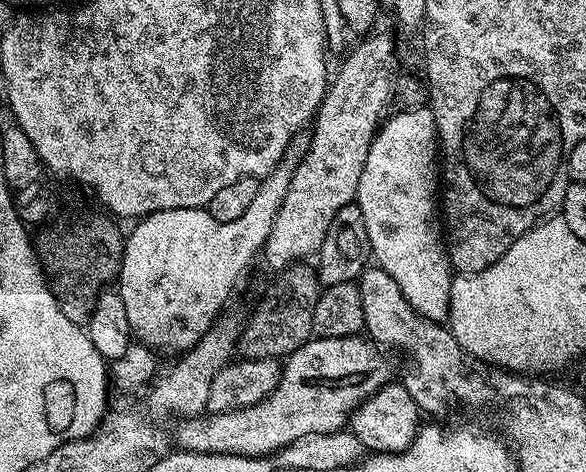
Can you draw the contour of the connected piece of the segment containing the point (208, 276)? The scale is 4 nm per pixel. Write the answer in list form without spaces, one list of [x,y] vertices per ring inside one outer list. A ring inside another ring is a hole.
[[[294,140],[283,160],[266,177],[260,178],[260,185],[255,197],[251,199],[251,205],[239,219],[227,223],[216,222],[205,207],[160,209],[140,218],[134,224],[137,226],[128,230],[116,284],[123,299],[123,307],[127,307],[129,332],[140,344],[148,345],[154,351],[166,349],[172,355],[180,355],[195,343],[199,343],[199,339],[203,339],[214,321],[222,316],[226,308],[224,305],[228,303],[237,279],[244,275],[245,268],[253,261],[253,256],[262,252],[266,239],[271,235],[275,215],[279,215],[279,207],[283,207],[287,187],[291,187],[291,175],[295,175],[295,167],[301,162],[301,154],[306,148],[304,140]]]

